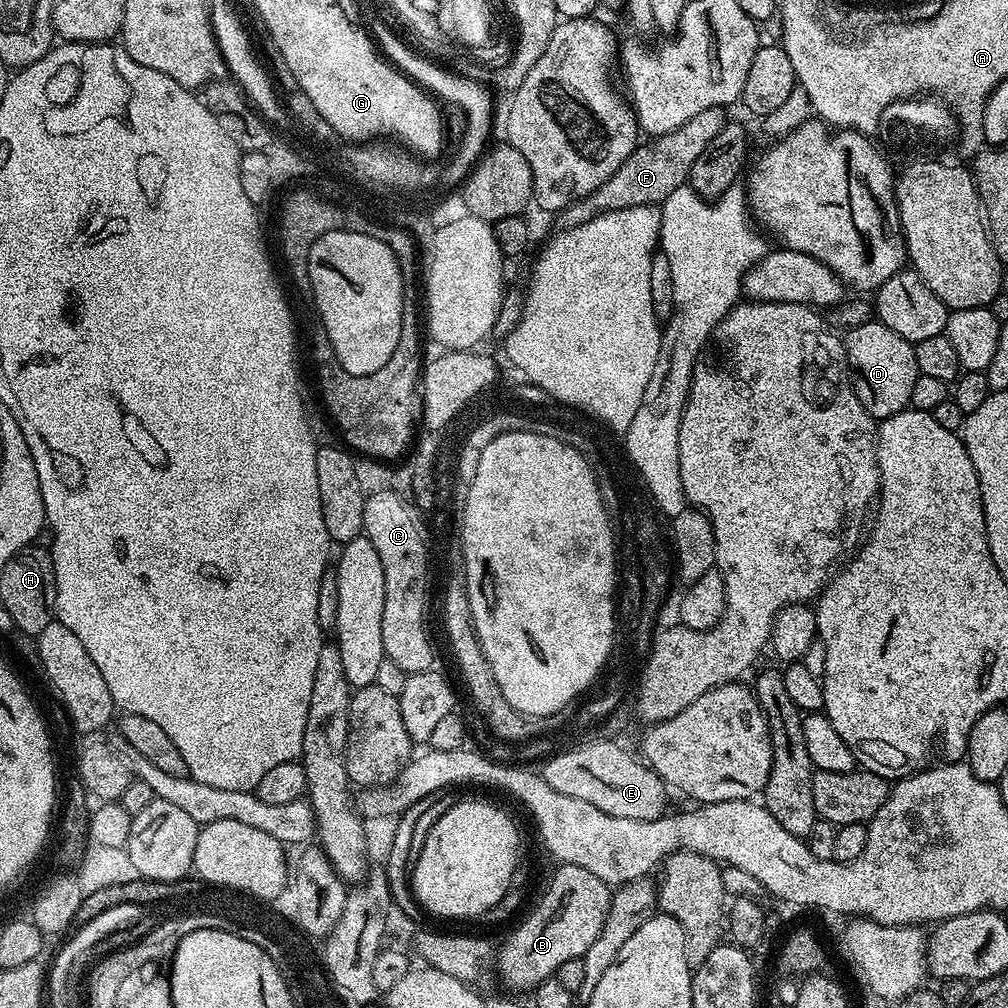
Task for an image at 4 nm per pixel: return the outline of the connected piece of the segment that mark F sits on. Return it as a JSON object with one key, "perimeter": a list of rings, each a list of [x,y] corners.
{"perimeter":[[[724,108],[702,110],[702,114],[694,114],[690,122],[678,126],[678,130],[649,139],[647,141],[649,144],[641,143],[629,154],[626,162],[622,162],[622,166],[618,166],[618,170],[614,170],[614,174],[606,178],[602,186],[598,186],[596,192],[582,200],[576,200],[559,213],[558,219],[561,220],[561,225],[564,228],[573,228],[594,218],[598,213],[613,212],[643,204],[653,206],[663,204],[666,197],[674,194],[674,190],[687,185],[688,175],[698,154],[702,154],[702,150],[706,150],[706,146],[710,146],[710,142],[714,142],[714,138],[718,138],[718,134],[724,129],[726,123],[724,114],[726,114]]]}

